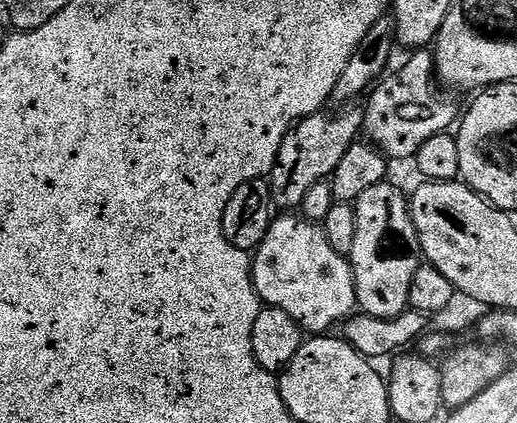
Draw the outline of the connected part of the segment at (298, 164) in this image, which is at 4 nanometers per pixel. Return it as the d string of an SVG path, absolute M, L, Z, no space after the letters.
M337 108L334 114L318 112L302 118L287 132L267 181L273 193L273 205L278 211L293 212L303 204L303 196L314 184L332 179L339 160L347 156L347 148L358 141L365 125L365 111L361 108Z

